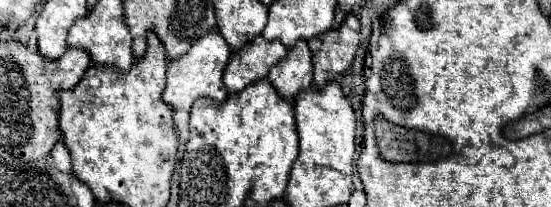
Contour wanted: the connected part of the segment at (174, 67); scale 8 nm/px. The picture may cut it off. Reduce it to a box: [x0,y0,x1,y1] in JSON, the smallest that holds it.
[162,30,232,112]

